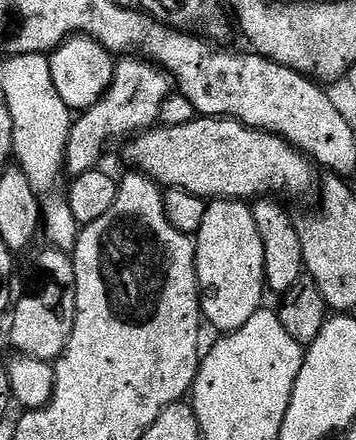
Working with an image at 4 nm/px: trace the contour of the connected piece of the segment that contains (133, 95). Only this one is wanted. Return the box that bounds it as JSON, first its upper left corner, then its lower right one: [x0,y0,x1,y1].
[65,55,172,178]

